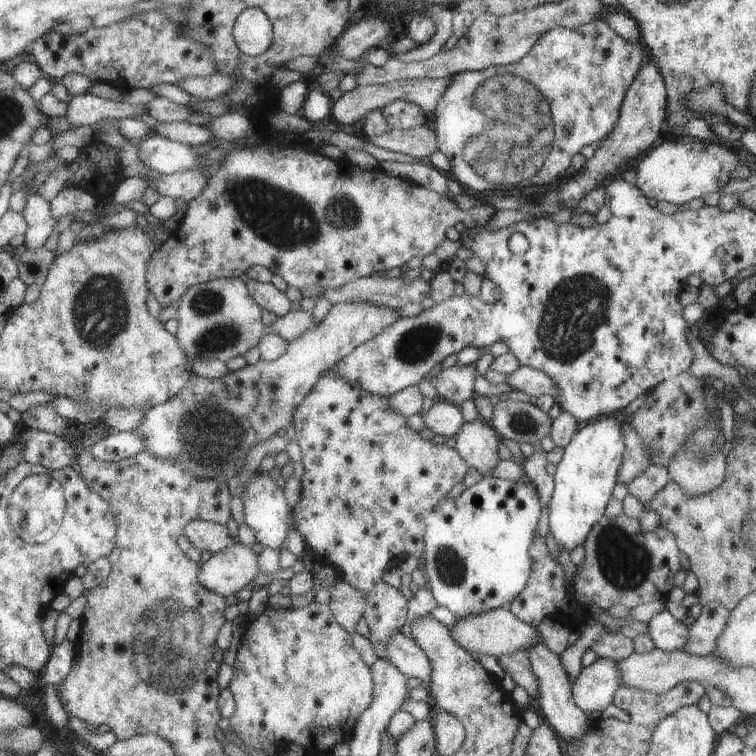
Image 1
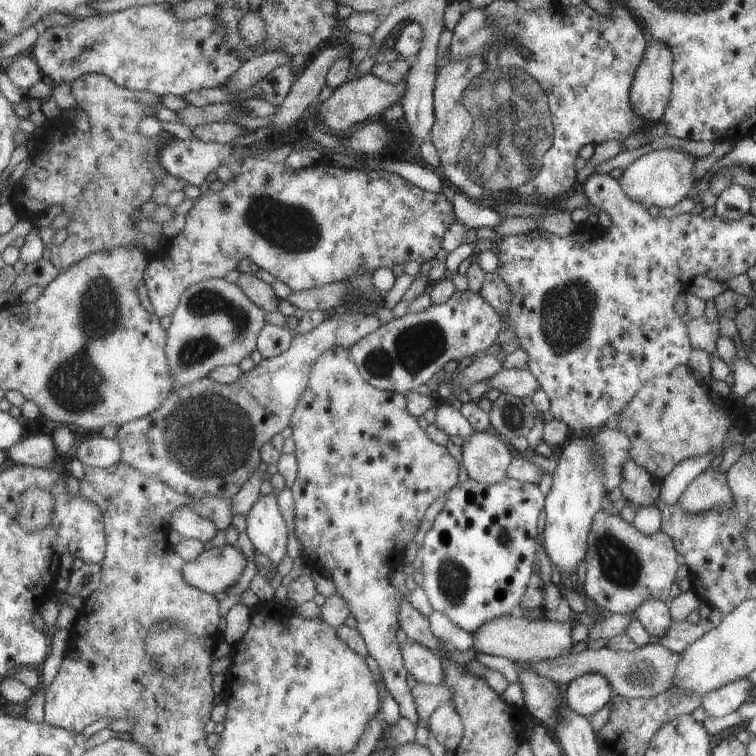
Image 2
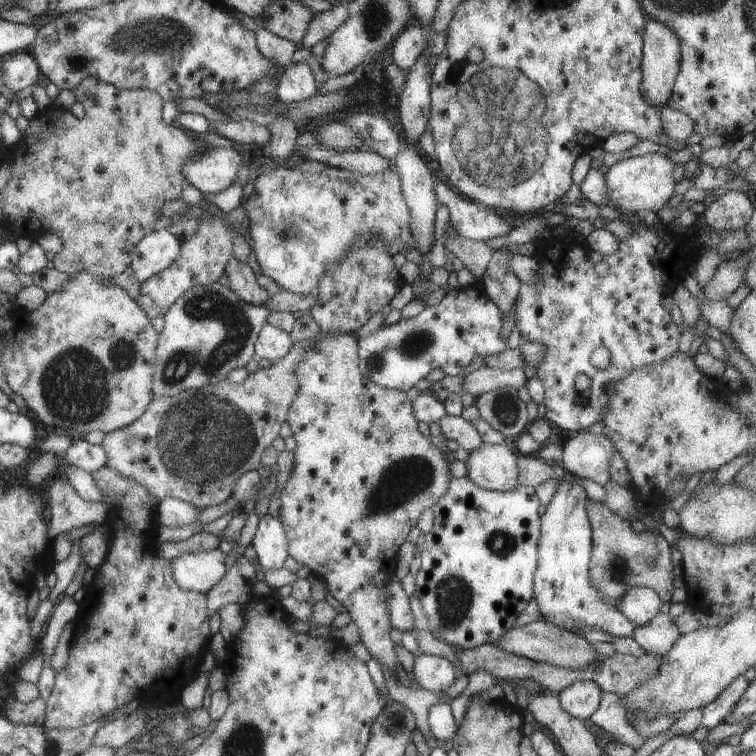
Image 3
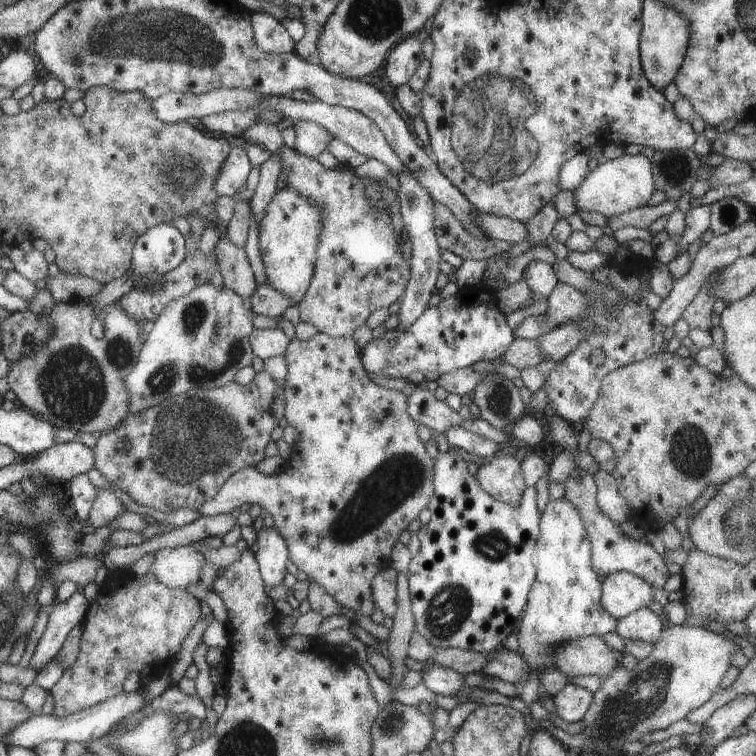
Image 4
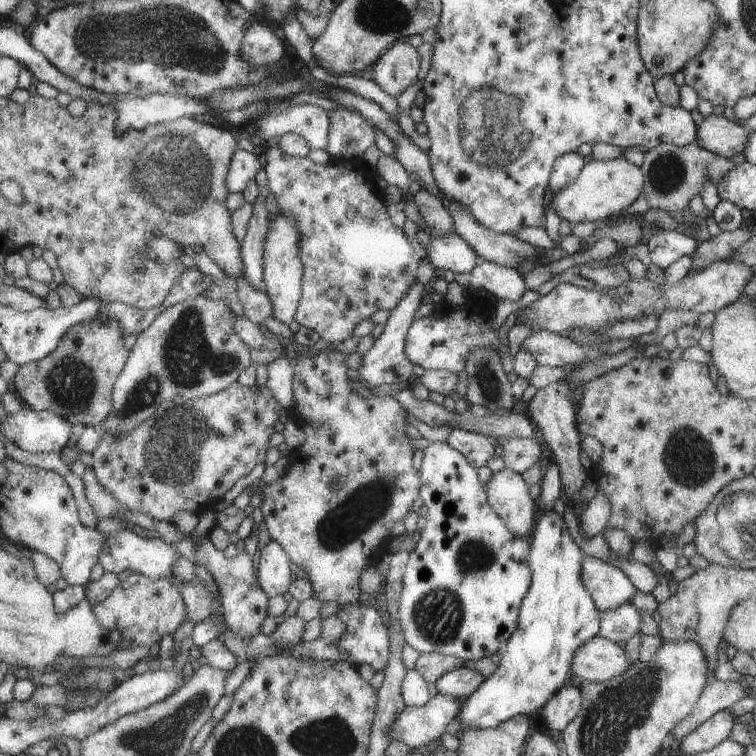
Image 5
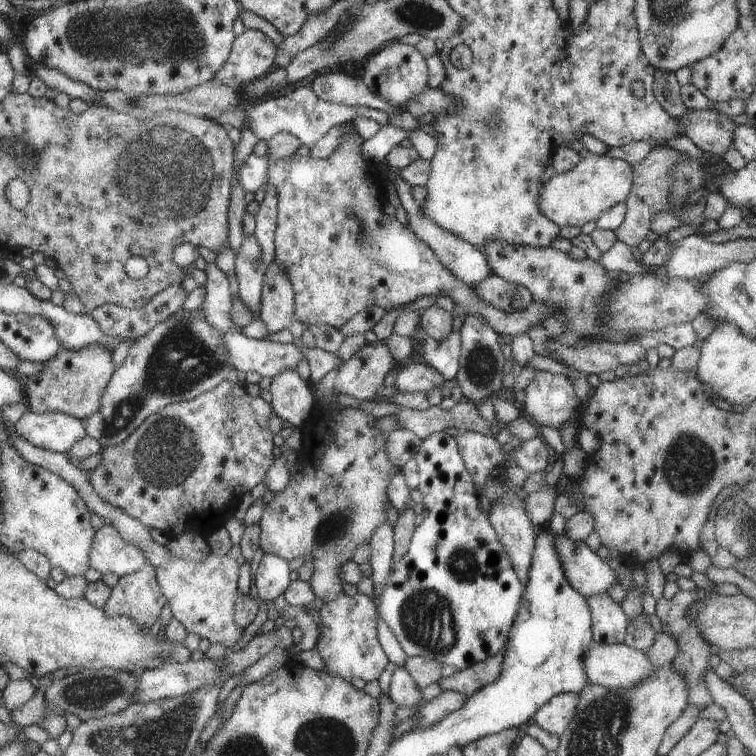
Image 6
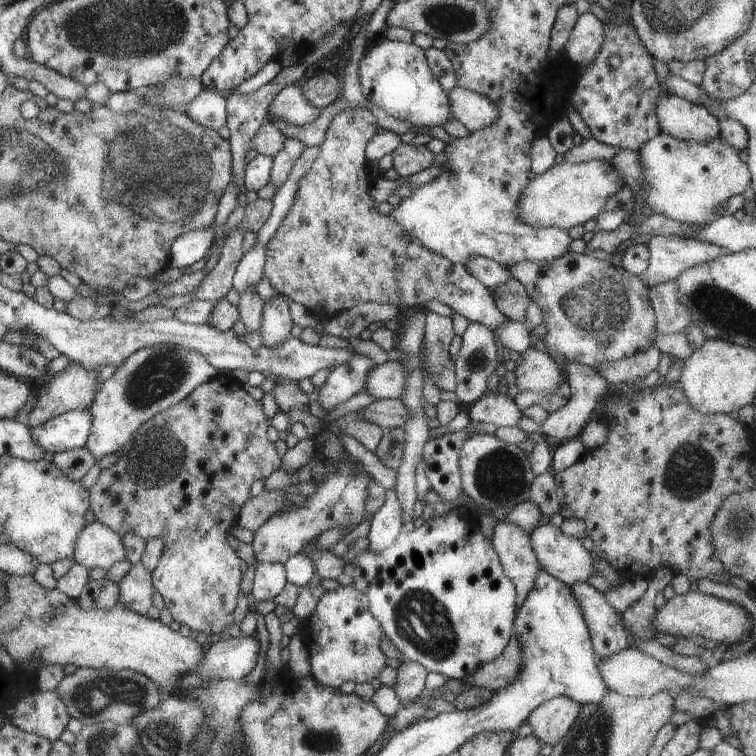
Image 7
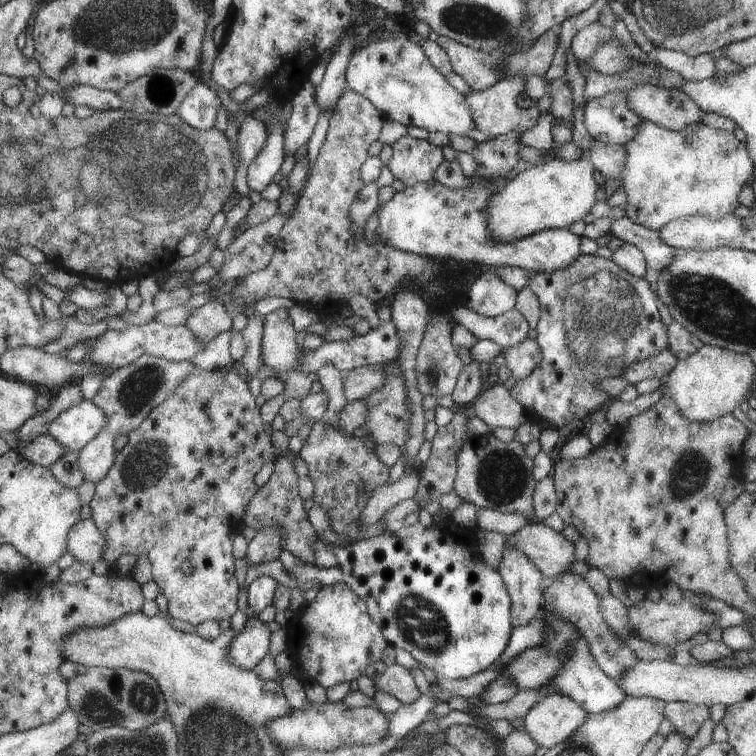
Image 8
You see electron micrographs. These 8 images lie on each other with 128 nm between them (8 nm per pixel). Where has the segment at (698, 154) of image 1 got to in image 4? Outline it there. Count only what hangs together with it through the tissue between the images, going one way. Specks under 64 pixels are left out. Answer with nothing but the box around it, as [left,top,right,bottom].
[573,153,655,218]

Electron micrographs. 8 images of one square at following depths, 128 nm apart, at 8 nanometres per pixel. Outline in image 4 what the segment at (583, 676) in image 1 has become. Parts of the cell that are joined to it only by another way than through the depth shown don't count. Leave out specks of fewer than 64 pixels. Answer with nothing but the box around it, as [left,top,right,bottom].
[552,683,593,723]

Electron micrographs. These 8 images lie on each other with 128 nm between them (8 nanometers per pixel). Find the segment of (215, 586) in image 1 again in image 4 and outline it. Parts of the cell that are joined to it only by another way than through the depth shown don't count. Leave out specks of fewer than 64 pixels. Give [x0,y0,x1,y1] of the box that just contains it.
[148,545,208,587]

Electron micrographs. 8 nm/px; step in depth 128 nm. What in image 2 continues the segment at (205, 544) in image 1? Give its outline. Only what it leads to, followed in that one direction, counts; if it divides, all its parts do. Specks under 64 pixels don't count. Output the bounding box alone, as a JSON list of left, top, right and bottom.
[171,507,218,544]

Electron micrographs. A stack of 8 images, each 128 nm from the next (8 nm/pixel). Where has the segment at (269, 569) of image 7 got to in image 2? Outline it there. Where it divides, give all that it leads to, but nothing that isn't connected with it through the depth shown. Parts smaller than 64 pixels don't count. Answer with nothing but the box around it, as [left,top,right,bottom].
[246,494,287,566]

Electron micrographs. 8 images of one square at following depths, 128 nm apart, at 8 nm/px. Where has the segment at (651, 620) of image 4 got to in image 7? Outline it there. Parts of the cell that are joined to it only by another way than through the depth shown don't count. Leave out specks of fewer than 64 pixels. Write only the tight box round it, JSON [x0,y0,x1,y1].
[569,582,629,662]

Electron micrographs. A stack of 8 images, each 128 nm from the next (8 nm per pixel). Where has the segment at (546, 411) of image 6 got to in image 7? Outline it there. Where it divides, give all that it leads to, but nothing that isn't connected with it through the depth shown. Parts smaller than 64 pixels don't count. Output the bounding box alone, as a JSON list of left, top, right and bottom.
[513,347,563,392]

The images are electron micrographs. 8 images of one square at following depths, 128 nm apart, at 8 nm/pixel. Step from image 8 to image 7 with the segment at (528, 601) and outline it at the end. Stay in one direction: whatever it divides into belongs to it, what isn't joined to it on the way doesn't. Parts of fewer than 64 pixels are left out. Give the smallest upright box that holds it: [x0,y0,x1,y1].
[491,519,540,604]

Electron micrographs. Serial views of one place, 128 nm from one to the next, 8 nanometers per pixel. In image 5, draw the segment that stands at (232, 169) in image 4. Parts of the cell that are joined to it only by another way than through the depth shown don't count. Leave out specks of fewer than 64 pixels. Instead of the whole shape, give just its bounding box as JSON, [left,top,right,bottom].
[225,149,260,193]

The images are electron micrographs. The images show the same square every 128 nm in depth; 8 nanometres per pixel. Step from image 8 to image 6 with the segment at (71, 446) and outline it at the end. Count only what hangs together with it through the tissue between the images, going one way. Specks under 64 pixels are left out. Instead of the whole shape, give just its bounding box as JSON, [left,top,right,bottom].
[13,410,87,453]

